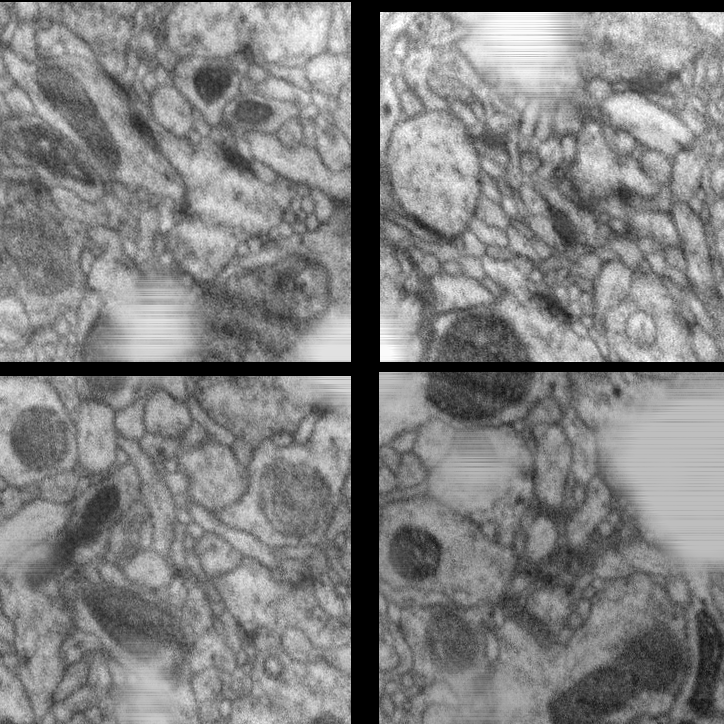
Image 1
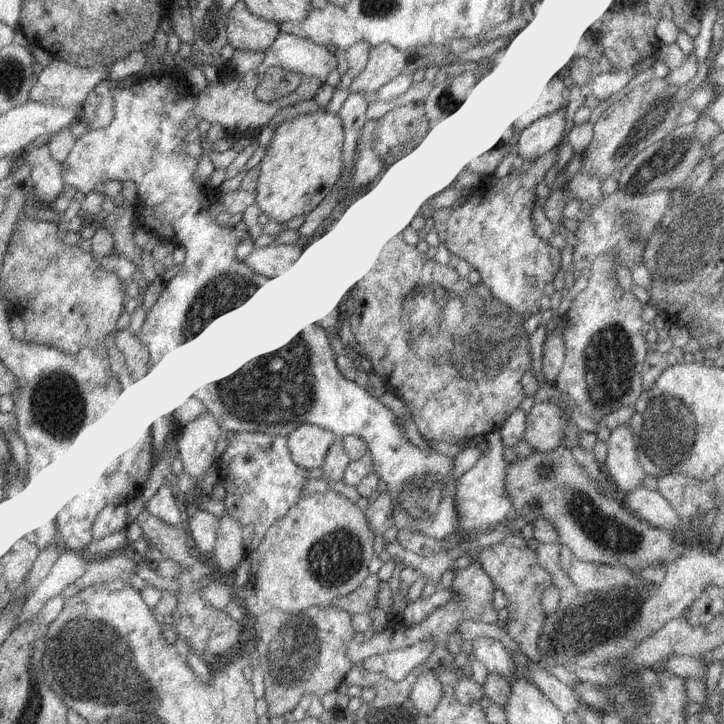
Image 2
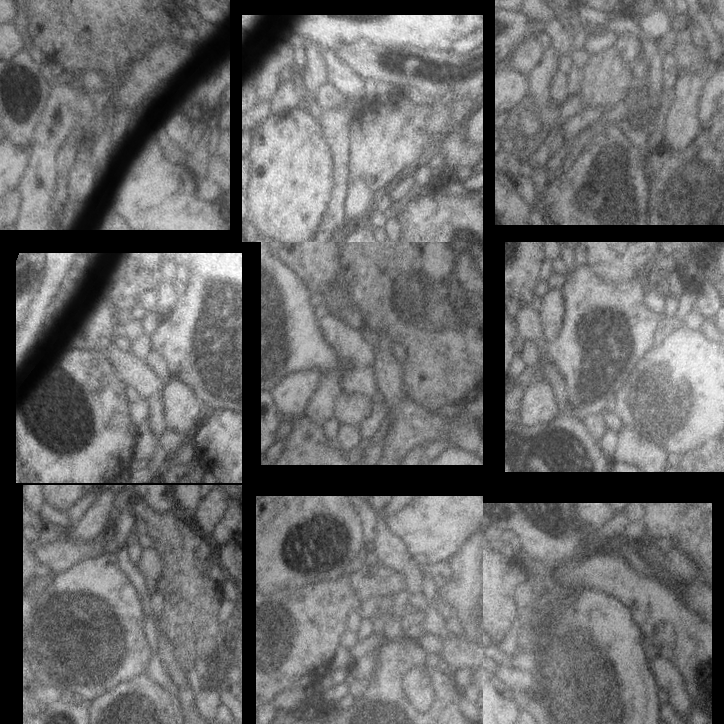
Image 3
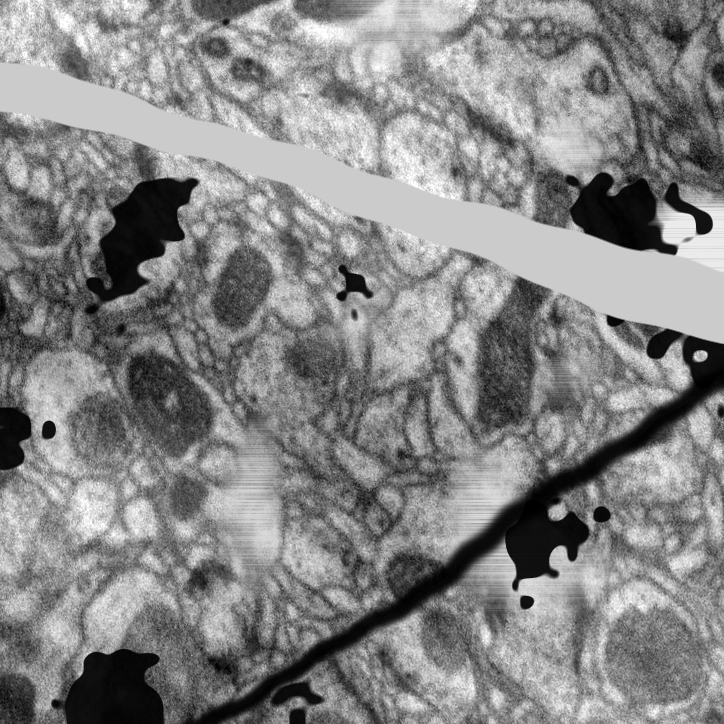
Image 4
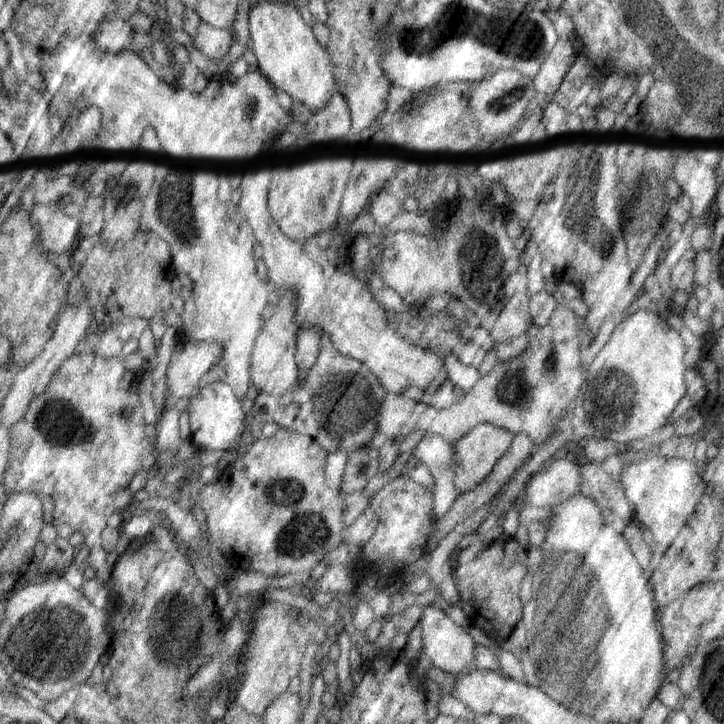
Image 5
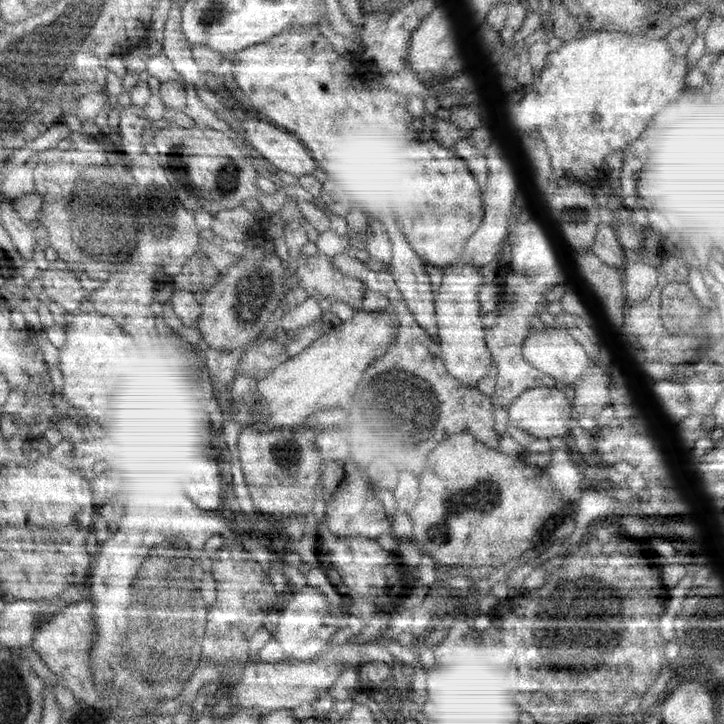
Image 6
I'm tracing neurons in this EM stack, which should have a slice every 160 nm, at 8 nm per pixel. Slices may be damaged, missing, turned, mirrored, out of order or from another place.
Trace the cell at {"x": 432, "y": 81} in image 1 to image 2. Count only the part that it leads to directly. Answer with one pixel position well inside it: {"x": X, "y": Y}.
{"x": 276, "y": 83}

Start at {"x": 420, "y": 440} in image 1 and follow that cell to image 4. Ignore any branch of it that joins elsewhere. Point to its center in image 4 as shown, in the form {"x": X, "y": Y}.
{"x": 449, "y": 434}

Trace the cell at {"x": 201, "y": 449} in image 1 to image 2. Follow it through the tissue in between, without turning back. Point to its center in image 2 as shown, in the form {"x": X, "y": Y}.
{"x": 479, "y": 501}

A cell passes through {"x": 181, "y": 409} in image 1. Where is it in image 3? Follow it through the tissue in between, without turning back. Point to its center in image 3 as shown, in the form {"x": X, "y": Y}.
{"x": 539, "y": 404}

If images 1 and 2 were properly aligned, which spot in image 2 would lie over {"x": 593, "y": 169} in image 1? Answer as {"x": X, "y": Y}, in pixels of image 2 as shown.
{"x": 139, "y": 147}

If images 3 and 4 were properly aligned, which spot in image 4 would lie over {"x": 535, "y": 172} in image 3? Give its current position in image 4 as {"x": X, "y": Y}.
{"x": 184, "y": 219}

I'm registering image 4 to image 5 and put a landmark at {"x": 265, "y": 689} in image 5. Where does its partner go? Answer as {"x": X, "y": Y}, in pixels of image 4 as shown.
{"x": 441, "y": 696}

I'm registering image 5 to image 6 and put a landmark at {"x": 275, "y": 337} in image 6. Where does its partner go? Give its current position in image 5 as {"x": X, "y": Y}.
{"x": 461, "y": 335}

